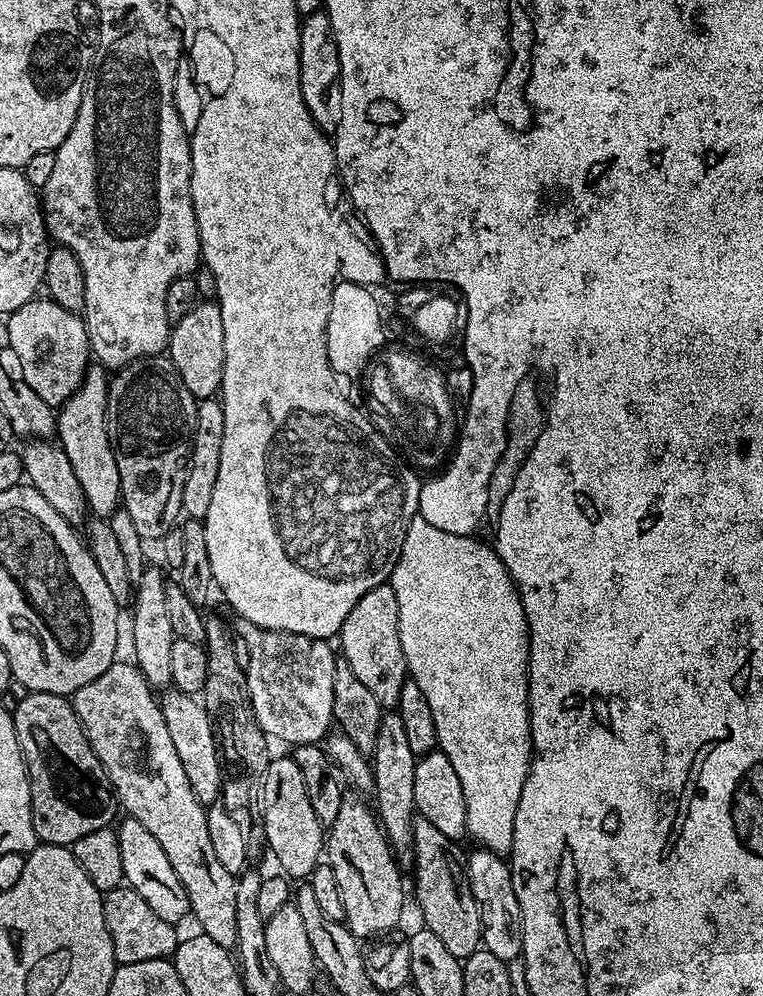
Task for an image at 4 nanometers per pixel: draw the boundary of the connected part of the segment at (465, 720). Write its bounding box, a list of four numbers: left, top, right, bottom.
[390,526,532,857]

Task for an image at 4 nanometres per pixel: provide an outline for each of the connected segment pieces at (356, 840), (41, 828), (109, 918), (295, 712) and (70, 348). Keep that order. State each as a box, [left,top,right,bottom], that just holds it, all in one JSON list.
[[326,794,404,938],[12,692,117,846],[103,886,178,965],[235,619,338,746],[7,298,90,406]]

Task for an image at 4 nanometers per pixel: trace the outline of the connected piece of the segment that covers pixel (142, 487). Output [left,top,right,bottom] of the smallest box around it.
[108,355,197,542]

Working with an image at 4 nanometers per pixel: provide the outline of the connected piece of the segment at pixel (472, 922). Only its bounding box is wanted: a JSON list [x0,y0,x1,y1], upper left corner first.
[412,815,482,961]

